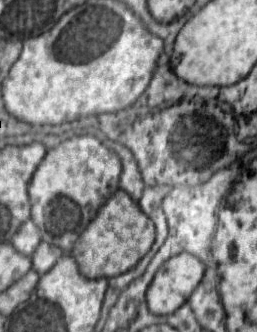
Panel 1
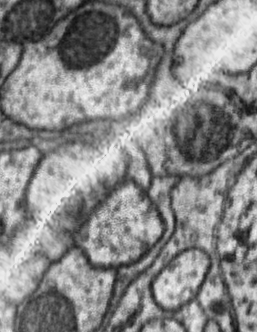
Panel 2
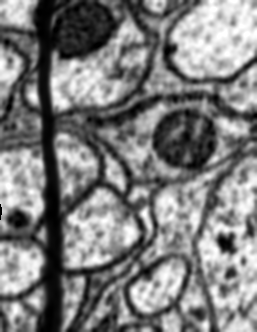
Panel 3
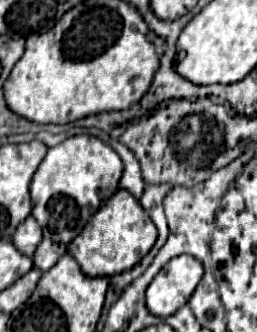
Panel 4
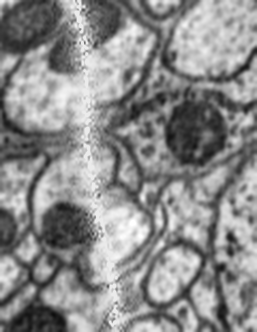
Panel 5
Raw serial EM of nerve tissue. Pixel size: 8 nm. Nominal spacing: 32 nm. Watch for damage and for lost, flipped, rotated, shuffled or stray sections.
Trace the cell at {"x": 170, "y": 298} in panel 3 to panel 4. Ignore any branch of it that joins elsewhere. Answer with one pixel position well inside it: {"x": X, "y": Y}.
{"x": 171, "y": 290}

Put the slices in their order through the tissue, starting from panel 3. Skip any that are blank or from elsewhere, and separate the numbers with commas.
3, 2, 4, 1, 5

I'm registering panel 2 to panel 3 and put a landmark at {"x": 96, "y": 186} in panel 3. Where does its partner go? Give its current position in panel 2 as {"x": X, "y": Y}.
{"x": 124, "y": 179}

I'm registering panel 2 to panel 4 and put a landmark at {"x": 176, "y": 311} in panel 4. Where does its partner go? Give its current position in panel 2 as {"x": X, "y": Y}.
{"x": 183, "y": 304}

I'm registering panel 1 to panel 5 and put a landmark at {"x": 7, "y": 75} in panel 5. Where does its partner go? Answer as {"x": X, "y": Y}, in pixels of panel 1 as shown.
{"x": 5, "y": 67}

